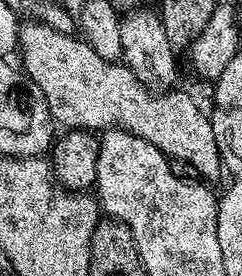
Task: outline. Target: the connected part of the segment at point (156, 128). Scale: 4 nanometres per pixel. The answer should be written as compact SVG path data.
M25 22L17 33L20 67L24 75L43 94L50 114L65 130L108 130L122 128L124 132L151 142L170 160L191 162L198 177L205 182L222 179L223 165L219 146L215 142L213 121L201 113L201 108L182 90L168 94L153 92L123 62L99 58L84 39L64 34L36 22Z

